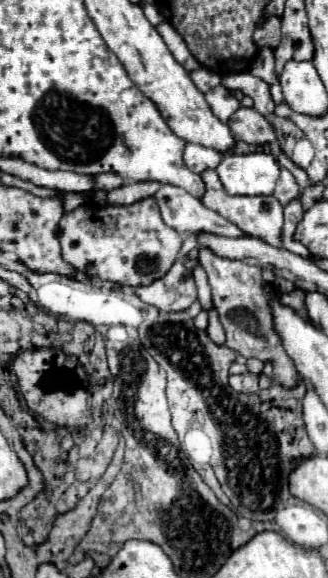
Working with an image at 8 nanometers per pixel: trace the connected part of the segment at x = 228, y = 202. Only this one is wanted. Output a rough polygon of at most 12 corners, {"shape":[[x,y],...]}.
{"shape":[[203,171],[201,203],[273,247],[281,247],[283,205],[273,197],[227,195]]}

